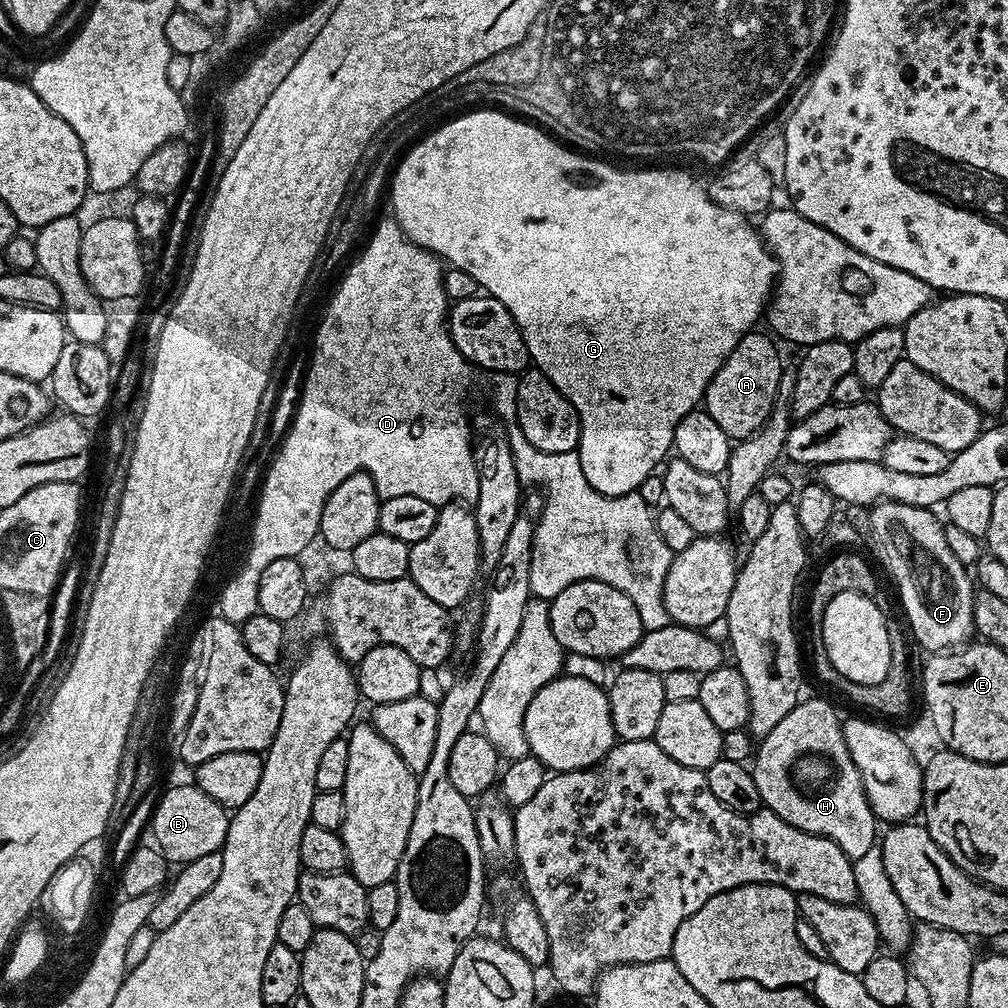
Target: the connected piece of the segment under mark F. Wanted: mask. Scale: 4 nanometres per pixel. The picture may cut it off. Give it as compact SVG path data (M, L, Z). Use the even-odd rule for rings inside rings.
M889 500L871 505L869 512L880 560L900 591L900 604L917 642L932 654L967 645L974 636L974 580L969 569L946 546L941 521L936 521L937 513Z

